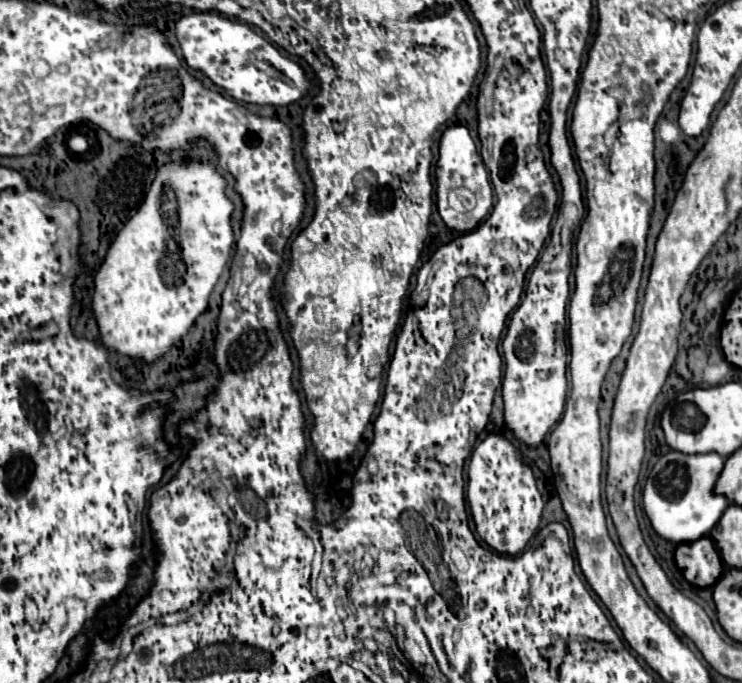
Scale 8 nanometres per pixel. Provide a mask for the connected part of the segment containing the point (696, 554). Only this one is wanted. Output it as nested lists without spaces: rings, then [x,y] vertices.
[[[710,537],[678,545],[676,565],[696,587],[712,587],[722,575],[722,557]]]

